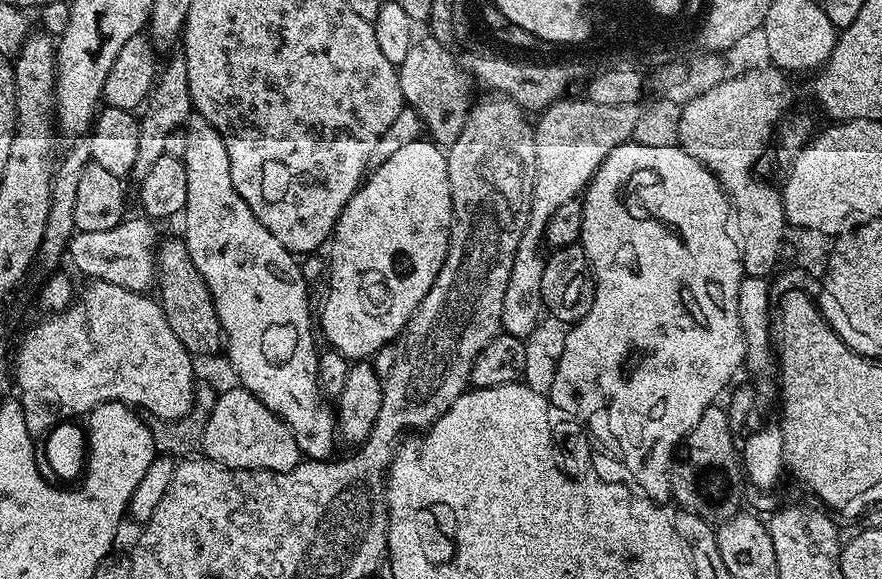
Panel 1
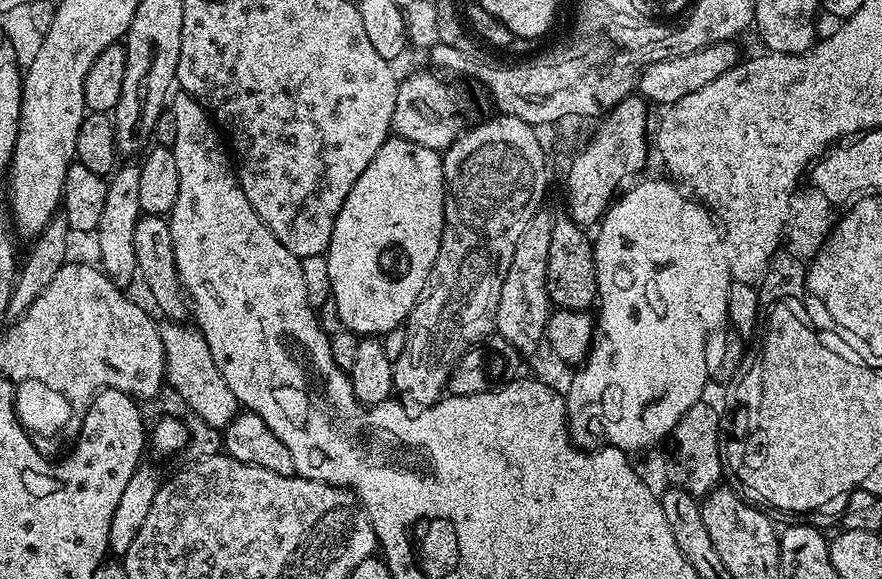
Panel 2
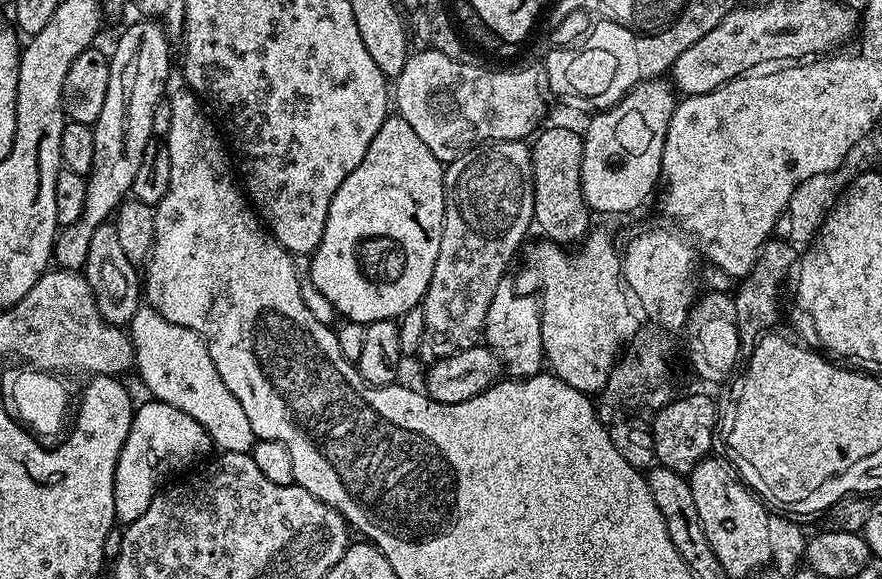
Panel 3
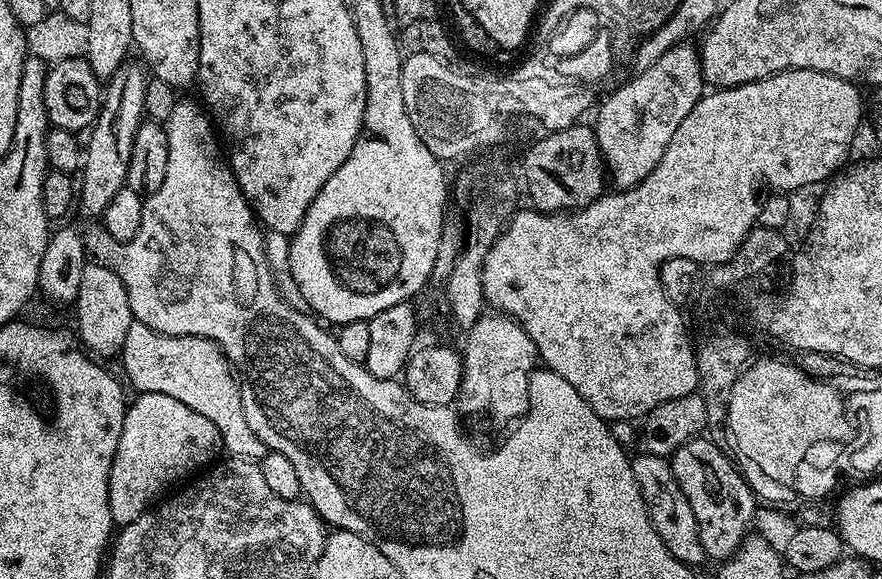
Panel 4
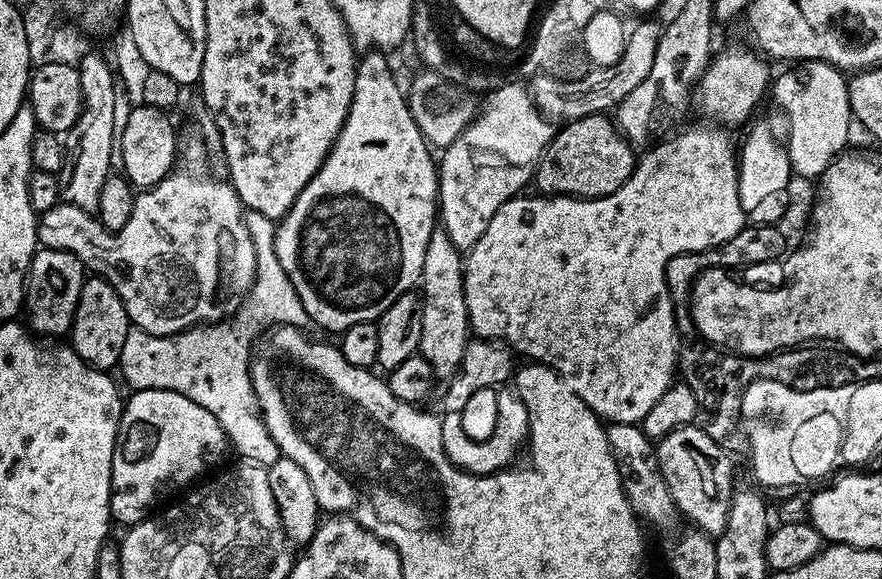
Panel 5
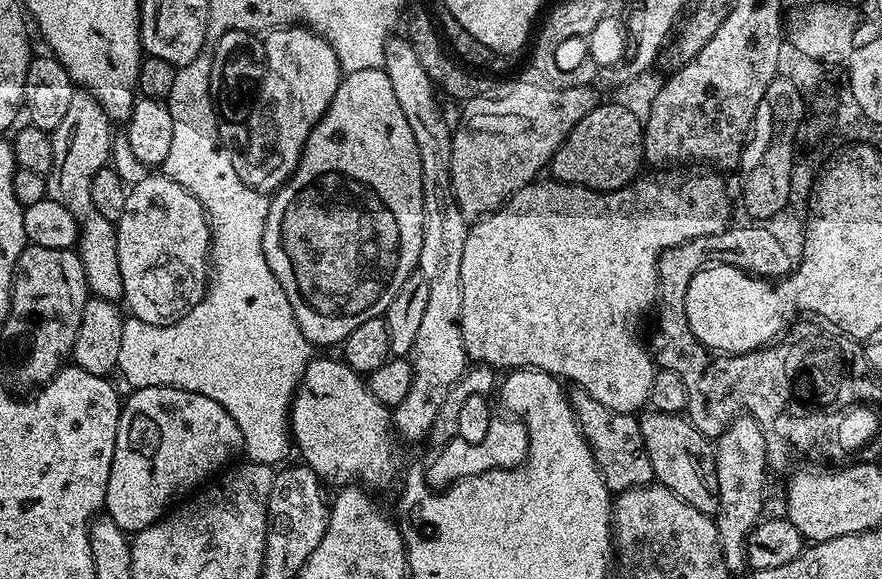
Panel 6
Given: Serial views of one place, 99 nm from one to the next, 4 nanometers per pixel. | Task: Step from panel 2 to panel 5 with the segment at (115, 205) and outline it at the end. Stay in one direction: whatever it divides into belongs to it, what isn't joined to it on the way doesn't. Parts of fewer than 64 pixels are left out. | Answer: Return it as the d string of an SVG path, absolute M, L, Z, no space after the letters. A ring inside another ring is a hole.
M87 277L82 293L79 294L70 333L70 346L78 356L92 368L97 368L100 371L109 371L117 367L123 343L126 342L126 334L131 327L132 323L126 314L125 306L108 280L105 280L104 277Z

